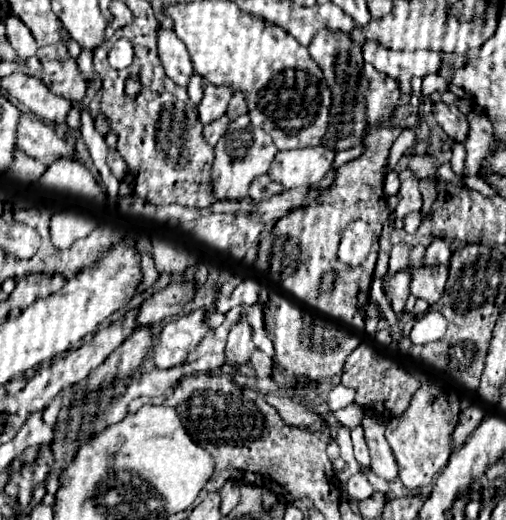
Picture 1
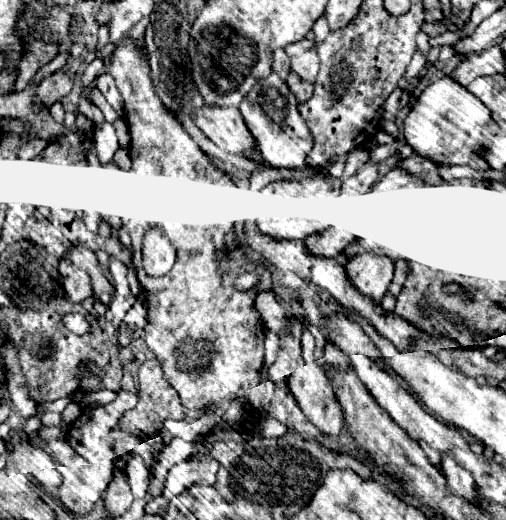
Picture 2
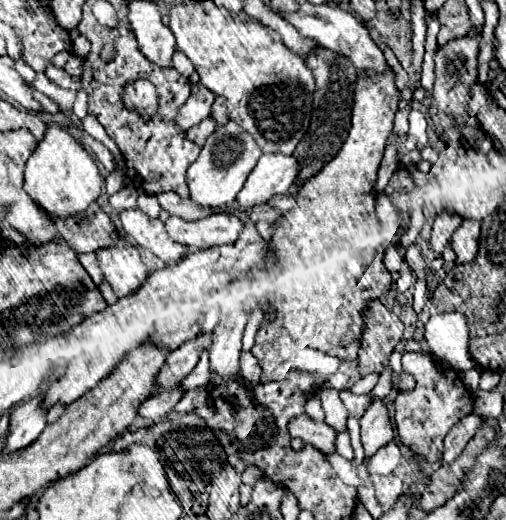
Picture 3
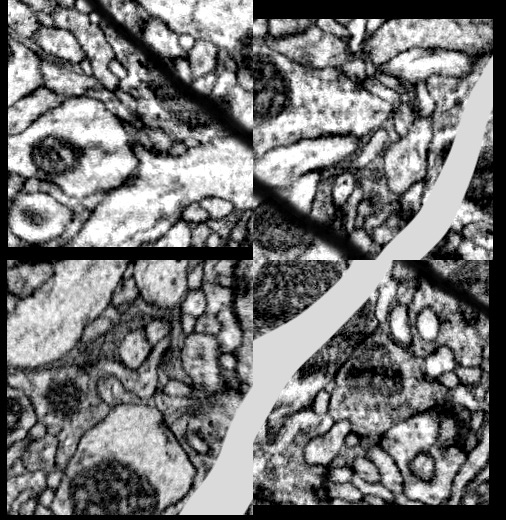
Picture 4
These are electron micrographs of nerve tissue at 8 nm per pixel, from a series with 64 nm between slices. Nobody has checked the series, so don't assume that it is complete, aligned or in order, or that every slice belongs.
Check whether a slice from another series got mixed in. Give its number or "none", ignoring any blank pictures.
none

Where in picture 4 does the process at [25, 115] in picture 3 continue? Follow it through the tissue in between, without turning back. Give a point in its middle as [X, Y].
[68, 85]

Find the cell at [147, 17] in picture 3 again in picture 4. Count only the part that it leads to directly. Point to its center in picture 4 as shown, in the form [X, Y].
[162, 39]

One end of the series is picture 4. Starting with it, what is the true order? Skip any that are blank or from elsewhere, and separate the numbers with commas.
4, 1, 2, 3

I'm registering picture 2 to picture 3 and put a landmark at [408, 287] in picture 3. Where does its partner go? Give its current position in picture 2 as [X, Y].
[129, 332]

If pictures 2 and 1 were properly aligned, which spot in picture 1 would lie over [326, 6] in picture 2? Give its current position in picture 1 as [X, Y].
[189, 52]

